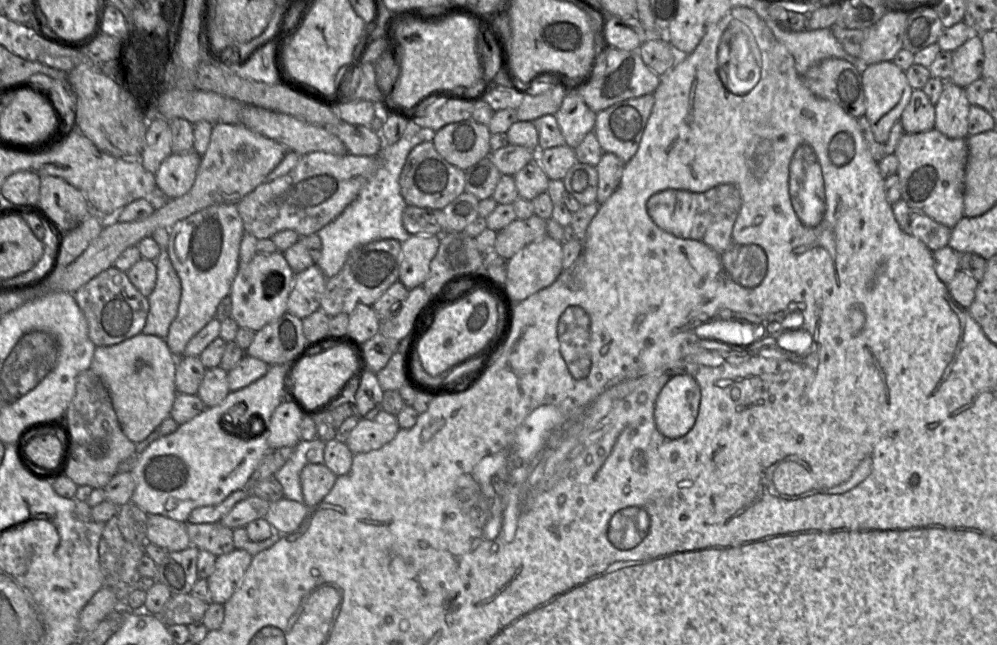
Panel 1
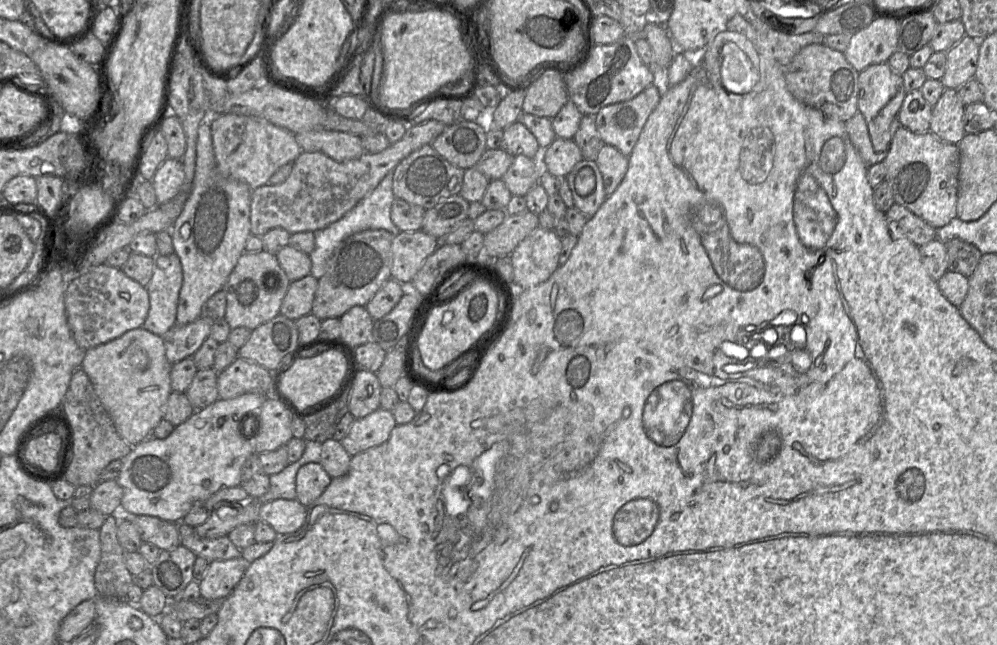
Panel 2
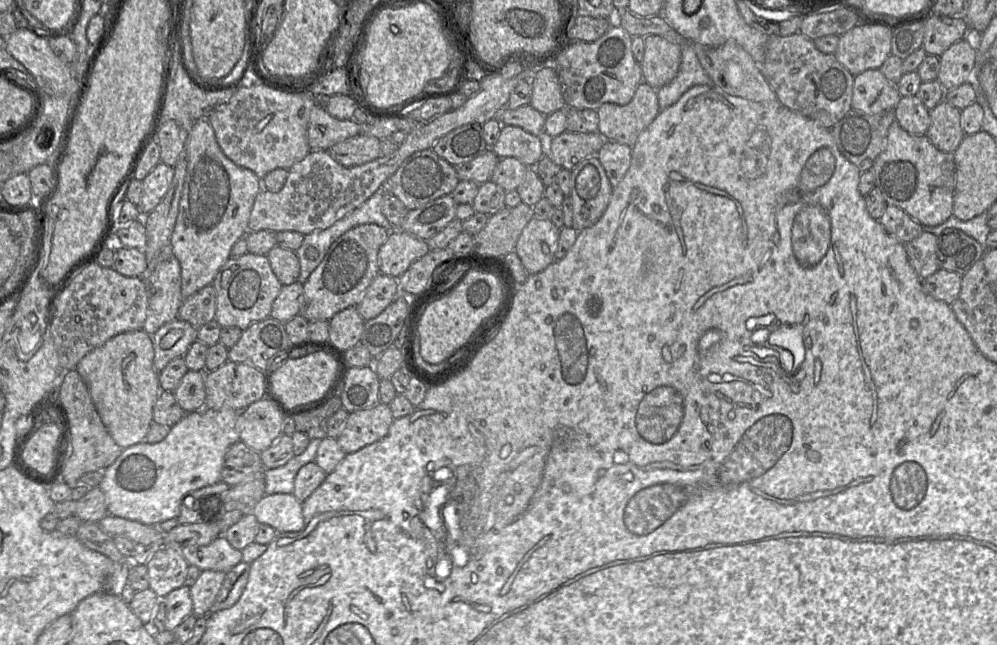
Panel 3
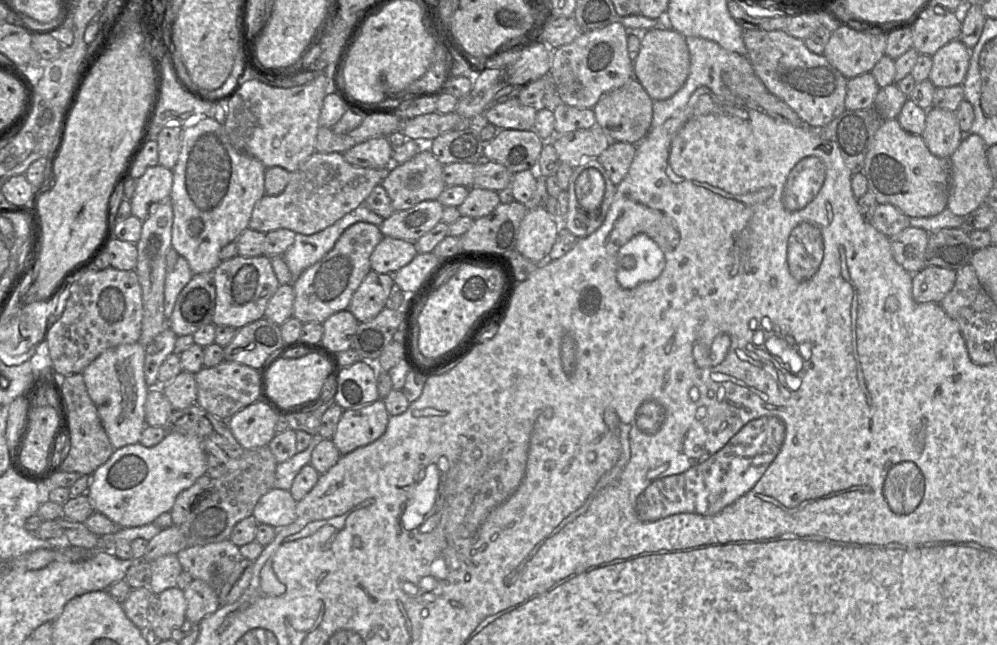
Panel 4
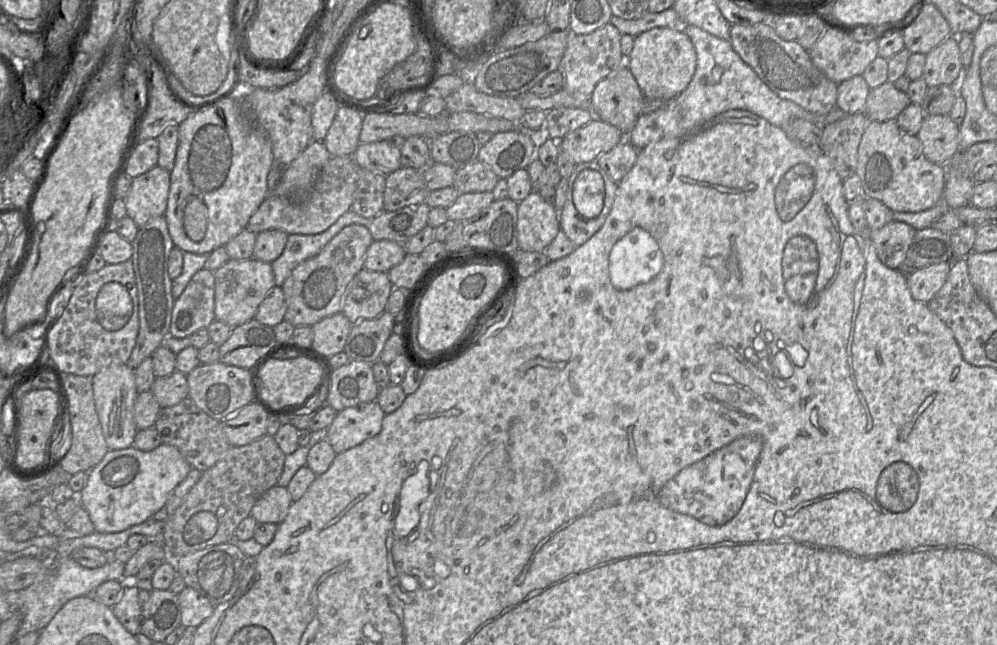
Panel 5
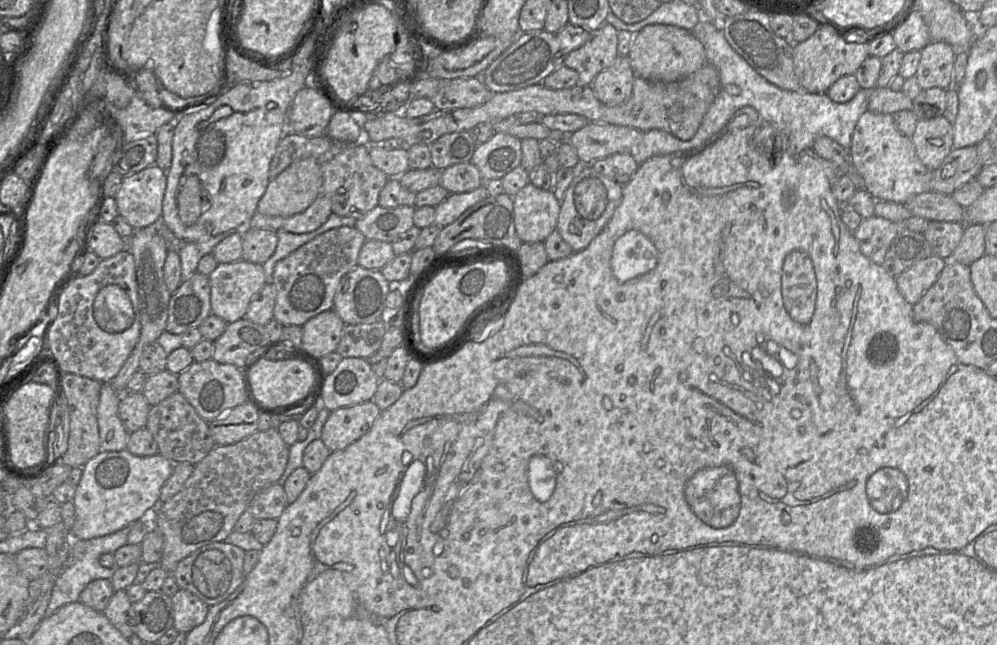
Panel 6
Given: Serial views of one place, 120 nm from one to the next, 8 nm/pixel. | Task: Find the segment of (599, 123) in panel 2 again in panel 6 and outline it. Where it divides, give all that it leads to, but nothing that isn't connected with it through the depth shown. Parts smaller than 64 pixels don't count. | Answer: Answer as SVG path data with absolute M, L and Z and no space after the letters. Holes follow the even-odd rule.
M618 55L615 62L592 81L596 97L606 105L620 105L632 95L634 71L628 56Z

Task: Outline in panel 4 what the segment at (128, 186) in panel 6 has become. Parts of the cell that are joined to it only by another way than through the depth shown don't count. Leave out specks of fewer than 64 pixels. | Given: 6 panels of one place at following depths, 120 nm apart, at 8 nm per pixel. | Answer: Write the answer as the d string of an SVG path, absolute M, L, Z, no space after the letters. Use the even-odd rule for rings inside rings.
M160 164L151 167L136 180L131 213L144 221L156 204L168 199L173 185L173 171Z

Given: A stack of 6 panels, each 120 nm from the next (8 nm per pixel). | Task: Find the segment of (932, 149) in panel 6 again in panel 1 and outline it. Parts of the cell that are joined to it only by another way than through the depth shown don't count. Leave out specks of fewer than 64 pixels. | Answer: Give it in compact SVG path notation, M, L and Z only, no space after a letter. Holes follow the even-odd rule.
M944 81L944 89L935 106L934 129L948 138L966 139L970 103L965 89Z

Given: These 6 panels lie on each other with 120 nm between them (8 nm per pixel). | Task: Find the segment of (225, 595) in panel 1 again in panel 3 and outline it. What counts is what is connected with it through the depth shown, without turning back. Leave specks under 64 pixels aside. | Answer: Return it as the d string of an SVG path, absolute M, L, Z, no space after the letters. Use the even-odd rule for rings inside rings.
M204 570L190 587L193 615L207 617L221 589L227 572Z

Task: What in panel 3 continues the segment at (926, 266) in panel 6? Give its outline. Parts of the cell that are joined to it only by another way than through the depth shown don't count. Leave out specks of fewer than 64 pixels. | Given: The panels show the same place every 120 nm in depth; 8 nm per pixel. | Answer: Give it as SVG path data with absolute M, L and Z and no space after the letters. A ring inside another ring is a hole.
M938 269L927 278L922 279L922 290L927 295L952 304L961 290L962 276L954 271Z

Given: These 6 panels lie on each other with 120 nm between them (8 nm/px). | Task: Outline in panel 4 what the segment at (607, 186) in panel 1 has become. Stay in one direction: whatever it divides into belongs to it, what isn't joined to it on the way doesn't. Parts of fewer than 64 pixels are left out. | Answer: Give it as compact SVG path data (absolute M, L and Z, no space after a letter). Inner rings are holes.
M612 142L598 157L616 187L628 173L636 153L636 145L628 142Z

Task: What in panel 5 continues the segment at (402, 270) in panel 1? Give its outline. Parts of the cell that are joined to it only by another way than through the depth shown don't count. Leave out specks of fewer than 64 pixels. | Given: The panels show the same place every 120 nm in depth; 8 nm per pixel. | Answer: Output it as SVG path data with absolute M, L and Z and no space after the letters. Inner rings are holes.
M391 240L373 241L366 251L363 268L387 273L400 264L407 253L402 244Z

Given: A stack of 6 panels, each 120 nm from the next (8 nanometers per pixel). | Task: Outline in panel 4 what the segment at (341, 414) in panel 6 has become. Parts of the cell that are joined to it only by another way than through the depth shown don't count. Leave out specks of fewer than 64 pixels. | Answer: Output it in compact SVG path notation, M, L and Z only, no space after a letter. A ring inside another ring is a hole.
M383 399L355 409L346 409L331 440L341 455L368 445L386 431L389 413Z

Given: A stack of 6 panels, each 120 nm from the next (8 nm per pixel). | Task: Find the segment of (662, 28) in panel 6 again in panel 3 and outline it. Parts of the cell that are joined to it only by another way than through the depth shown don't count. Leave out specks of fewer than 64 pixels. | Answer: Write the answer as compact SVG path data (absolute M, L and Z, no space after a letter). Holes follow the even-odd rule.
M659 35L644 37L644 57L640 63L643 81L658 89L676 76L681 63L681 47Z

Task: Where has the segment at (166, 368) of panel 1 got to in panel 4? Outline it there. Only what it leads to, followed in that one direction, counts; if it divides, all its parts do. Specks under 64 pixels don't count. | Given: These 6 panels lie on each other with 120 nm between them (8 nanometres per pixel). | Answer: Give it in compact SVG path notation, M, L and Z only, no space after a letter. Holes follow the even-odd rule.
M136 342L109 348L82 372L88 395L114 449L139 443L146 427L145 401L150 388L144 378L145 347Z

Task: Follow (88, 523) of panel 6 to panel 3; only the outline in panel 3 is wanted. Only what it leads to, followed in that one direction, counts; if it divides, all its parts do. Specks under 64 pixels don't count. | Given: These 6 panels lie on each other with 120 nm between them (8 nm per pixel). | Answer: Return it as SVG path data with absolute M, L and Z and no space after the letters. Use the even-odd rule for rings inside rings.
M231 408L201 410L186 413L179 422L170 427L168 435L158 443L142 441L122 450L116 461L105 469L99 488L106 498L108 514L145 525L160 523L180 514L182 499L188 493L221 481L221 471L228 448L240 441L235 431L238 412Z

